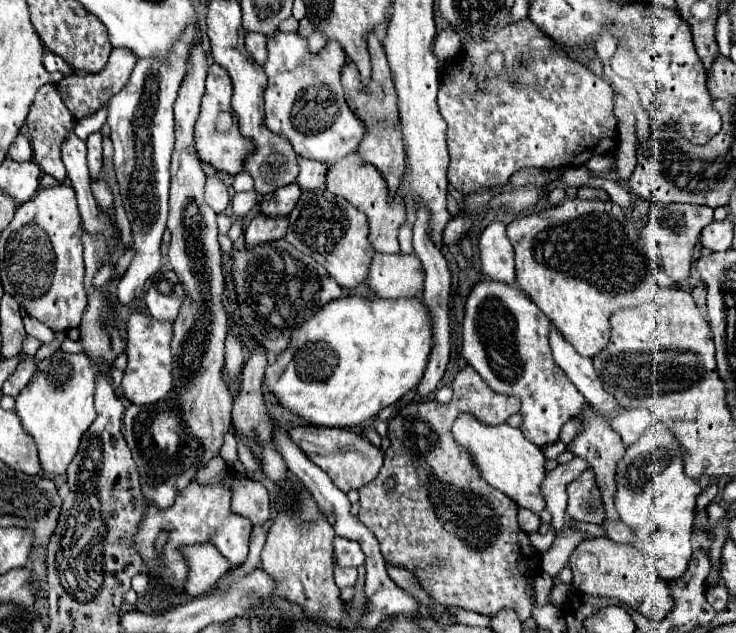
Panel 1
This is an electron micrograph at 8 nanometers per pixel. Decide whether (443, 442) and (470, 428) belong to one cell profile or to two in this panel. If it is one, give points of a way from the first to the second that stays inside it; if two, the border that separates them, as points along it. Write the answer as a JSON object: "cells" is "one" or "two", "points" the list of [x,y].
{"cells":"two","points":[[498,424],[487,425],[487,423],[479,421],[478,418],[470,413],[460,414],[454,420],[451,429],[452,436],[472,459]]}

